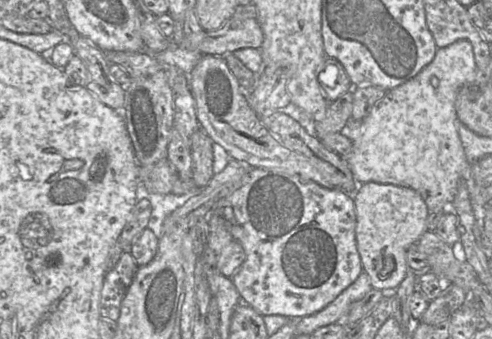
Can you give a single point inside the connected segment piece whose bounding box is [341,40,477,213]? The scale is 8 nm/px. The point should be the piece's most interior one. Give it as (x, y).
(410, 138)

